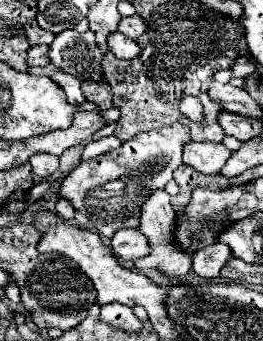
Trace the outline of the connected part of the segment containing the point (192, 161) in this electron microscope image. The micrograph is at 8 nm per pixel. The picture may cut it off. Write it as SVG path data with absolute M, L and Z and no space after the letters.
M189 141L183 149L183 163L191 165L199 173L219 173L227 159L233 155L223 143L205 143L205 141Z

